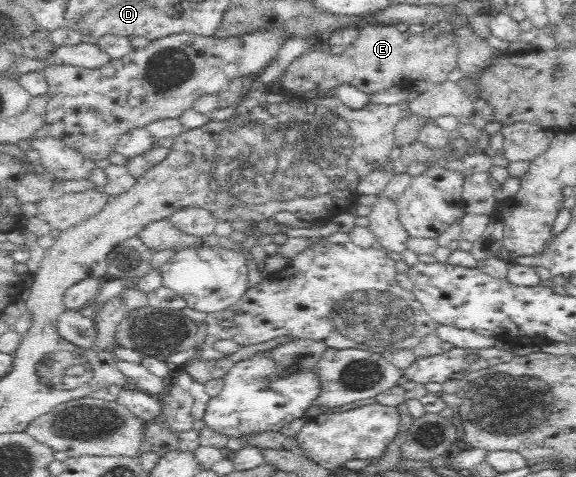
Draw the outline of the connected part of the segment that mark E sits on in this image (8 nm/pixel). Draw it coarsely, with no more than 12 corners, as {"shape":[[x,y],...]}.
{"shape":[[359,27],[343,53],[310,50],[280,76],[287,96],[343,84],[374,96],[456,68],[450,32]]}

